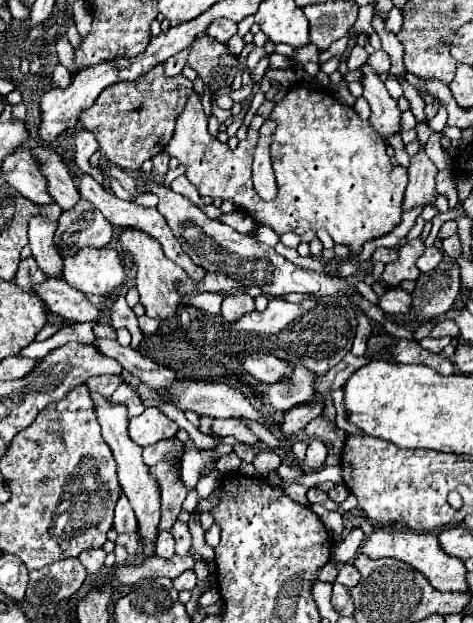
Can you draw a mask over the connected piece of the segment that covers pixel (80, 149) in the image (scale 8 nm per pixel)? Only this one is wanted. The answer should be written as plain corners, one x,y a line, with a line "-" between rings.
79,130
79,132
75,134
75,164
77,164
77,168
79,168
83,174
91,174
97,182
101,182
101,186
105,186
105,180
103,180
99,168
91,168
91,166
89,166
89,158
91,158
91,154
93,154
97,148
99,148
99,144
97,144
93,132

